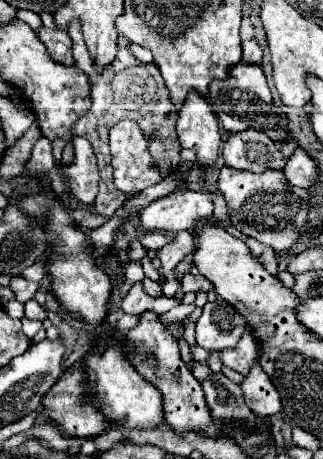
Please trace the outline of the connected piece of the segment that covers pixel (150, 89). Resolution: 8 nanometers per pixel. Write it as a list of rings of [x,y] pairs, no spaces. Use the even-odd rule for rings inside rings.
[[[78,19],[71,21],[67,31],[73,41],[72,55],[76,58],[76,66],[80,70],[84,70],[92,82],[92,108],[74,124],[74,134],[82,136],[90,142],[90,146],[96,154],[96,160],[98,160],[100,184],[98,184],[96,202],[94,202],[96,214],[112,216],[112,212],[118,210],[130,198],[130,194],[120,192],[112,182],[108,130],[112,126],[116,126],[120,120],[126,120],[126,118],[134,120],[142,128],[142,134],[148,138],[150,154],[152,154],[156,166],[172,172],[178,168],[178,160],[180,160],[180,142],[178,142],[176,130],[174,130],[178,110],[170,100],[170,92],[162,80],[160,70],[154,64],[144,64],[144,62],[136,60],[130,52],[130,42],[120,42],[116,58],[104,70],[96,70],[94,60],[90,58],[90,54],[86,50],[81,33],[81,21]]]

